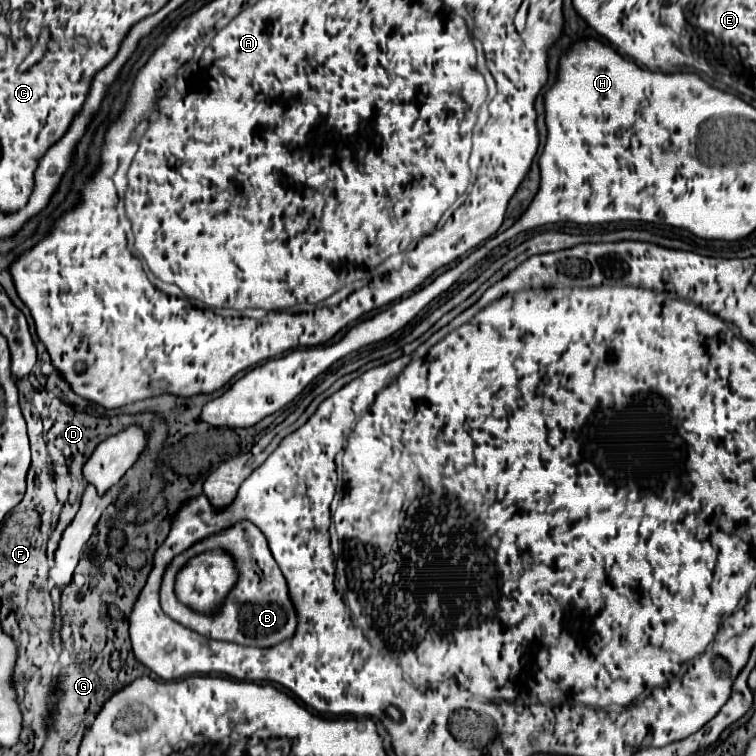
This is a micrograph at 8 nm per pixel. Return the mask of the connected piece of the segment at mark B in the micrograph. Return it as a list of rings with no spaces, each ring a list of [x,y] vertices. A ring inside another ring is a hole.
[[[239,523],[235,527],[237,529],[233,529],[231,533],[219,533],[217,537],[199,541],[199,545],[193,545],[193,549],[187,549],[185,553],[181,553],[173,559],[173,563],[169,565],[169,569],[163,575],[161,607],[171,619],[187,625],[189,629],[193,629],[209,639],[221,639],[221,641],[253,645],[253,647],[273,647],[279,641],[291,637],[297,629],[297,613],[295,613],[293,601],[289,597],[287,581],[267,547],[265,535],[261,535],[253,523]],[[215,549],[221,549],[233,557],[235,569],[237,569],[237,583],[225,597],[225,611],[215,613],[215,615],[203,615],[187,605],[183,605],[177,599],[175,577],[177,577],[179,569],[183,569],[187,565],[189,559],[193,559],[205,551],[215,551]]]

